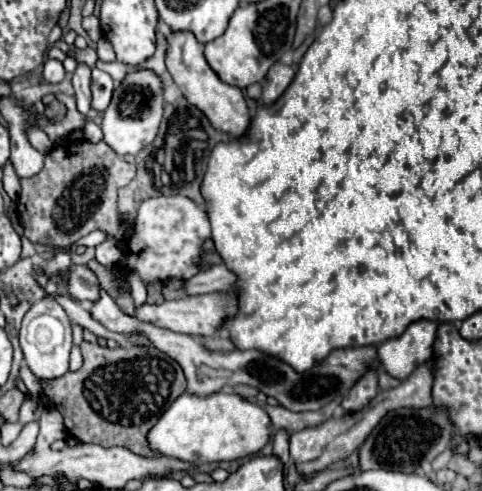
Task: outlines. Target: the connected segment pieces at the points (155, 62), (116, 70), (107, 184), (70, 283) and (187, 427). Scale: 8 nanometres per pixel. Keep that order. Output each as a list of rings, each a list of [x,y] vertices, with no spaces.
[[[159,32],[159,36],[157,36],[157,50],[155,50],[155,54],[147,62],[141,64],[141,68],[155,70],[161,76],[163,84],[167,86],[169,84],[169,72],[167,72],[167,66],[165,66],[165,50],[167,50],[167,42],[165,42],[165,38]]]
[[[97,60],[95,66],[97,66],[99,70],[103,70],[103,72],[107,72],[115,82],[121,82],[121,80],[125,78],[125,74],[131,72],[131,66],[127,66],[127,64],[123,64],[123,62],[117,62],[117,60],[113,60],[113,62]]]
[[[71,140],[59,144],[57,148],[45,154],[43,170],[35,174],[35,178],[21,178],[17,212],[25,228],[25,236],[31,242],[45,246],[61,246],[61,248],[71,248],[73,244],[77,244],[77,240],[81,240],[93,230],[105,230],[109,236],[115,236],[119,228],[117,190],[121,186],[127,186],[133,180],[133,176],[135,176],[135,166],[125,162],[121,156],[117,156],[103,140],[95,144],[89,140],[75,140],[75,142]]]
[[[71,264],[65,272],[63,284],[67,286],[67,294],[77,300],[97,302],[99,300],[99,280],[89,270],[87,264]]]
[[[215,392],[209,396],[181,394],[147,432],[147,442],[153,452],[197,464],[213,464],[237,460],[259,452],[269,440],[271,420],[267,412],[243,400],[233,392]]]

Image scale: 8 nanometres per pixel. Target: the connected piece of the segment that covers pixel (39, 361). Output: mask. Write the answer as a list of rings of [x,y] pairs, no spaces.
[[[47,296],[29,308],[21,324],[19,342],[25,362],[37,378],[59,378],[69,370],[69,352],[73,346],[71,322],[53,296]]]

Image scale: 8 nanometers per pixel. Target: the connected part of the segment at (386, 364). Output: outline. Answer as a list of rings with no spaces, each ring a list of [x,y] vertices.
[[[413,322],[403,336],[387,340],[379,346],[379,360],[387,374],[405,380],[417,366],[433,356],[439,322]]]

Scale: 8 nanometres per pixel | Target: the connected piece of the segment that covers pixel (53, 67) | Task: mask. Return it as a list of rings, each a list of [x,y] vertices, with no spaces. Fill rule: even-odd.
[[[47,60],[45,62],[45,66],[43,66],[43,78],[45,78],[45,82],[49,82],[49,84],[57,84],[57,82],[61,82],[63,78],[65,78],[65,70],[63,70],[63,64],[59,62],[59,60]]]

